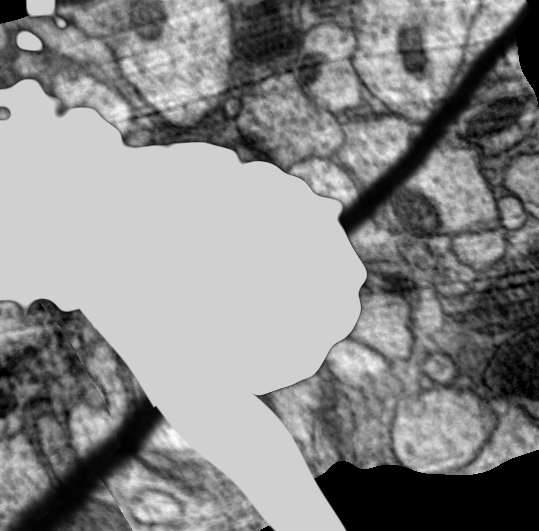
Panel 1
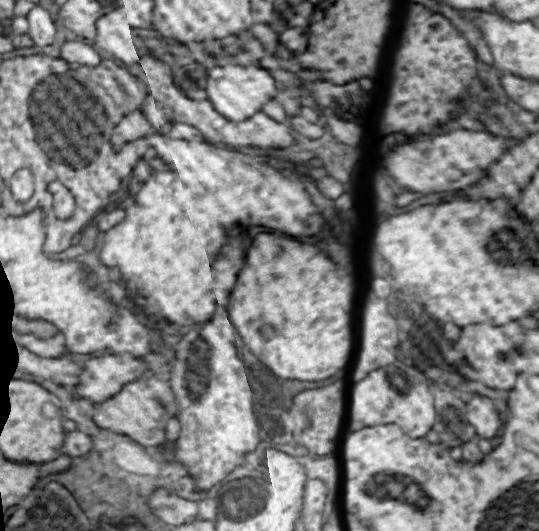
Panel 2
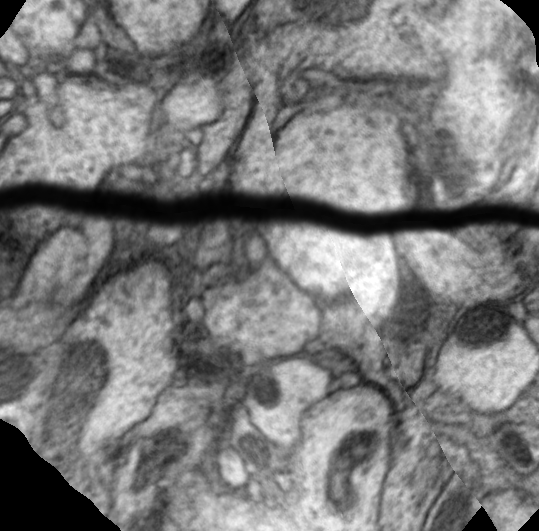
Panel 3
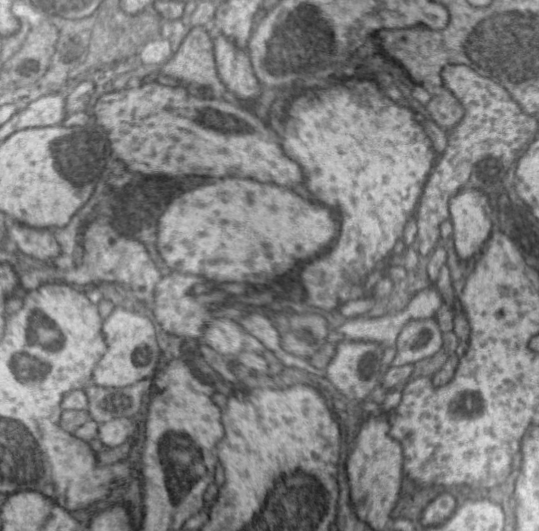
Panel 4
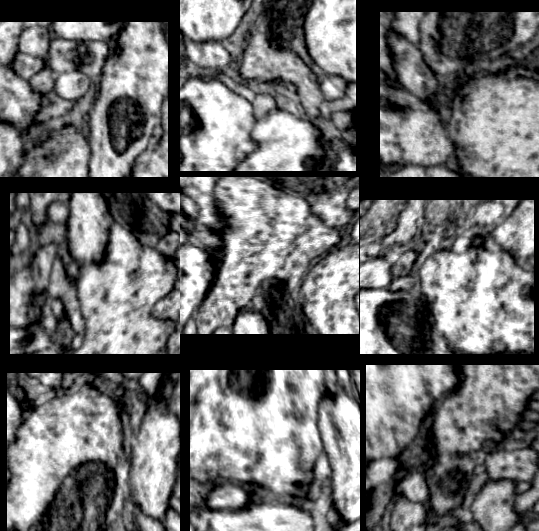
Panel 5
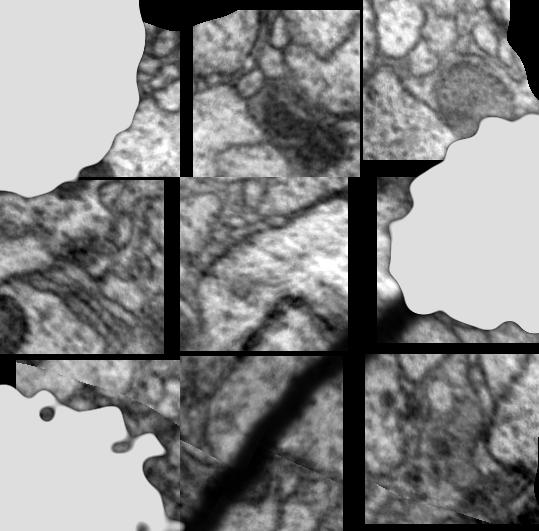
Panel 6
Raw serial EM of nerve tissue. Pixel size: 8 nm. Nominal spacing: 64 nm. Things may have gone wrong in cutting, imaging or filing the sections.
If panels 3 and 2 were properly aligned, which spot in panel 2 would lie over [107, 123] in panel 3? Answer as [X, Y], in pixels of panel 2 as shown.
[339, 49]

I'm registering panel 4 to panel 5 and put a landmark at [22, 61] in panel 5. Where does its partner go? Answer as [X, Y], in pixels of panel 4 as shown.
[58, 417]

